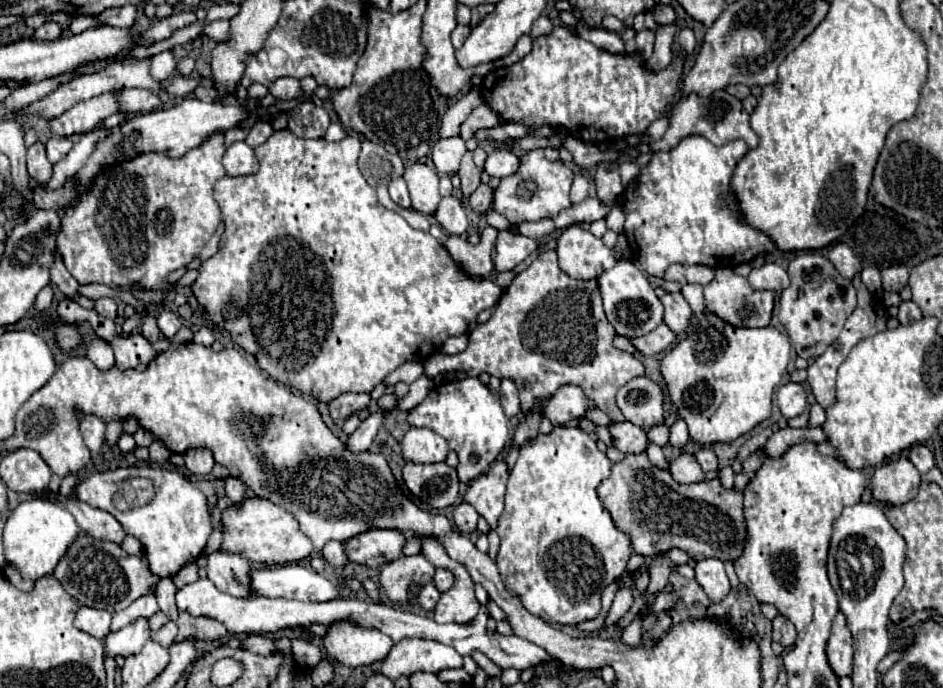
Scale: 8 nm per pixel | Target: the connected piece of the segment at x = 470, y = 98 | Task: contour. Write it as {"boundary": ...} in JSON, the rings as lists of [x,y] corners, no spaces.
{"boundary":[[[474,86],[464,98],[460,98],[454,106],[450,106],[440,122],[440,138],[452,138],[460,134],[460,126],[462,122],[470,116],[470,112],[480,106],[484,100],[480,98],[480,90],[478,86]]]}

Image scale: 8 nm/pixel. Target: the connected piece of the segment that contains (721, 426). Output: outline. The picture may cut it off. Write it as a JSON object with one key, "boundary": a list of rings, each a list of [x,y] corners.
{"boundary":[[[706,312],[692,322],[686,336],[662,358],[660,372],[672,404],[680,418],[688,424],[690,442],[698,446],[714,446],[734,442],[772,416],[772,394],[786,372],[788,360],[790,342],[774,326],[736,328],[720,320],[716,314]]]}

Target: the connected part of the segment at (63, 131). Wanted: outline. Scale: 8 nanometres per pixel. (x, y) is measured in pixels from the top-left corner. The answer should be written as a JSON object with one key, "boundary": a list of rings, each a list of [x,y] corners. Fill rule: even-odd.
{"boundary":[[[110,90],[110,92],[104,92],[104,94],[98,94],[90,100],[78,102],[70,110],[66,110],[58,120],[48,122],[52,134],[70,136],[70,134],[92,132],[108,116],[118,112],[118,108],[120,108],[118,98],[120,98],[120,90]]]}

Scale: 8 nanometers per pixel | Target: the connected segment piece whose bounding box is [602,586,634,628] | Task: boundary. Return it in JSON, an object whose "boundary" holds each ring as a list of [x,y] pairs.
{"boundary":[[[622,586],[622,588],[616,592],[614,604],[612,604],[612,608],[610,608],[610,612],[608,612],[608,616],[606,616],[602,628],[610,628],[610,626],[614,626],[614,624],[628,612],[628,608],[630,608],[630,604],[632,604],[633,601],[634,598],[632,592],[630,592],[630,588]]]}

